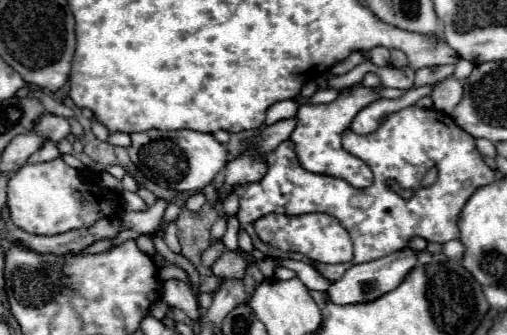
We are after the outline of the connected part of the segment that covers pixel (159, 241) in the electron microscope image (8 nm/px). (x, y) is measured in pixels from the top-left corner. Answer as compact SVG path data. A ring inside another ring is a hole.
M153 234L153 240L155 240L155 248L157 248L157 252L159 252L169 264L177 264L177 266L181 266L181 268L185 268L185 270L189 272L189 276L191 276L191 280L193 280L193 288L197 290L197 272L193 272L193 266L189 264L189 260L185 260L181 254L173 254L173 252L165 246L163 238L159 238L157 234Z

